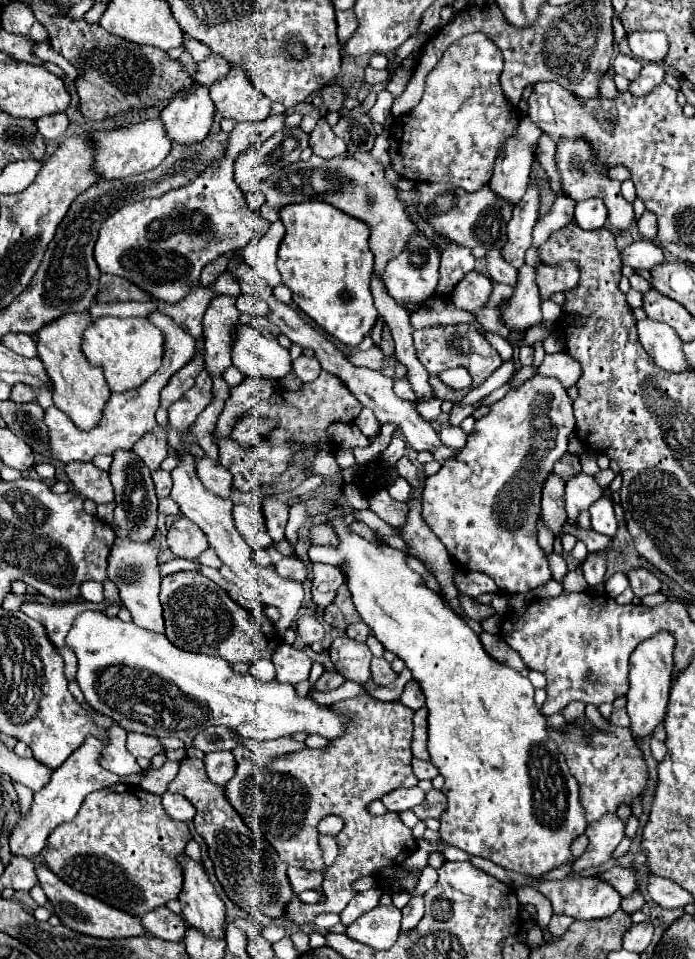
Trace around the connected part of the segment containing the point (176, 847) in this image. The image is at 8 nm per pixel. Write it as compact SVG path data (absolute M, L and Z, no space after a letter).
M124 785L124 789L104 789L90 793L74 821L62 823L50 833L42 857L48 867L70 887L92 895L124 913L142 917L148 911L178 897L182 889L182 869L174 857L184 853L188 839L190 831L186 823L174 821L166 815L160 795L148 793L136 785Z

